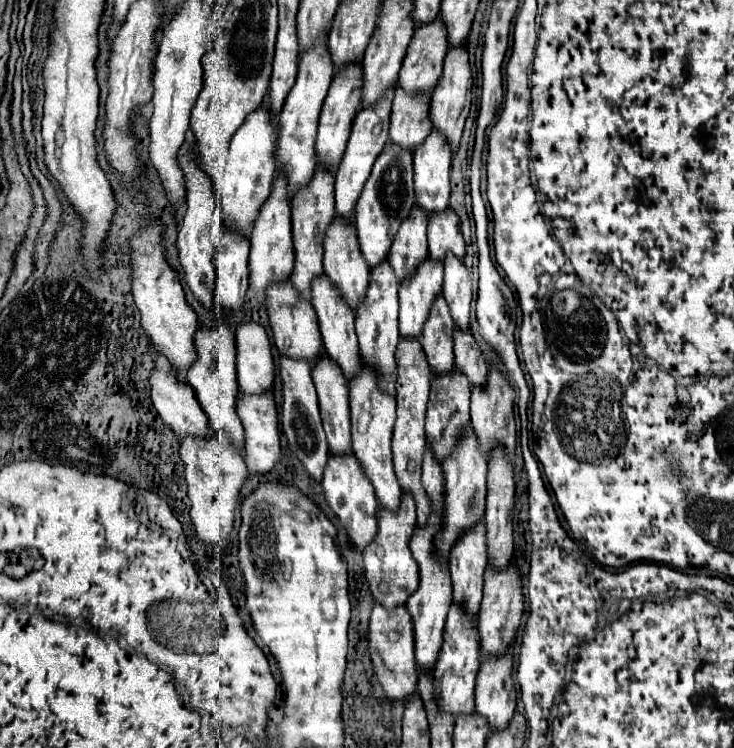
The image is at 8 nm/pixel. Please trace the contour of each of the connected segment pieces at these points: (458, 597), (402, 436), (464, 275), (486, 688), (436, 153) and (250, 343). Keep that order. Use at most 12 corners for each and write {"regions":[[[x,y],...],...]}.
{"regions":[[[485,525],[453,545],[453,603],[479,613],[487,563]],[[421,343],[397,345],[393,463],[417,505],[431,513],[421,465],[431,369]],[[447,255],[443,297],[455,327],[469,329],[473,285],[465,265]],[[485,659],[477,673],[475,711],[491,731],[515,715],[513,659]],[[431,131],[413,153],[415,203],[449,207],[451,149]],[[259,323],[235,333],[239,393],[273,389],[275,365]]]}

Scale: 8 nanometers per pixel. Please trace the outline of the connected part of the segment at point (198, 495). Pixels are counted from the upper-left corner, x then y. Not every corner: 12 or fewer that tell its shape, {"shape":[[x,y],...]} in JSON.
{"shape":[[187,437],[191,521],[207,545],[227,541],[245,461],[229,439]]}

